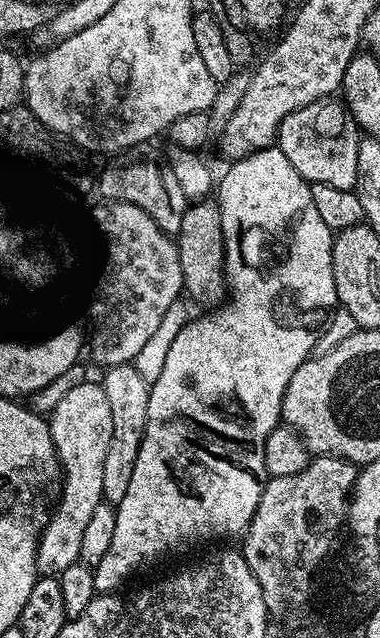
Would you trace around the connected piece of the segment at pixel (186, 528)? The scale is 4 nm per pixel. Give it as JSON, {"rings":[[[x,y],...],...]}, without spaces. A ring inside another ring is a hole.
{"rings":[[[258,148],[256,152],[250,152],[248,156],[242,156],[230,165],[231,169],[217,184],[217,203],[221,214],[221,228],[224,231],[224,266],[226,275],[227,291],[229,299],[222,306],[208,311],[208,316],[197,315],[188,320],[179,336],[173,341],[166,357],[165,368],[157,381],[151,384],[149,394],[149,414],[145,422],[145,434],[141,440],[141,450],[137,456],[137,466],[133,466],[133,478],[129,482],[129,490],[125,490],[125,498],[115,508],[117,526],[113,530],[113,543],[109,546],[105,558],[95,570],[95,591],[99,594],[111,594],[126,582],[130,576],[138,574],[142,568],[151,568],[158,560],[187,548],[190,544],[199,544],[202,540],[231,540],[242,537],[247,531],[249,522],[257,510],[257,502],[261,502],[263,486],[268,479],[267,467],[265,466],[265,438],[273,434],[273,430],[280,427],[283,415],[283,399],[285,390],[289,386],[289,380],[297,370],[309,359],[315,351],[315,343],[319,335],[327,327],[329,320],[325,315],[311,316],[322,308],[334,309],[337,304],[337,286],[333,282],[333,254],[331,242],[333,233],[329,226],[321,218],[316,203],[313,202],[311,185],[297,170],[293,170],[293,162],[285,158],[285,154],[278,148]]]}

